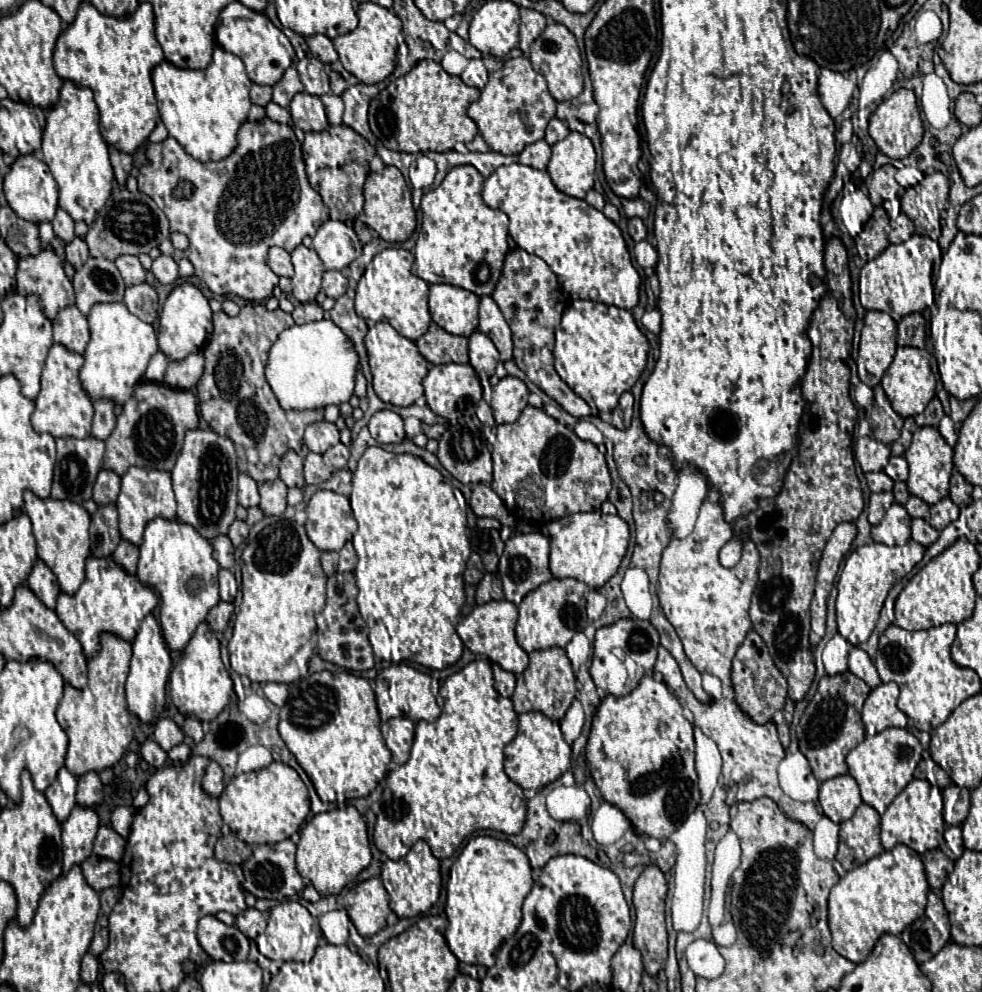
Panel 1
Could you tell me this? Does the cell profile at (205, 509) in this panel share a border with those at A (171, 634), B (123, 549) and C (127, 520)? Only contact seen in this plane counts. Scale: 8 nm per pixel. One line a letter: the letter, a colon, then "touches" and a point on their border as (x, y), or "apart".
A: touches (194, 528)
B: apart
C: touches (174, 493)

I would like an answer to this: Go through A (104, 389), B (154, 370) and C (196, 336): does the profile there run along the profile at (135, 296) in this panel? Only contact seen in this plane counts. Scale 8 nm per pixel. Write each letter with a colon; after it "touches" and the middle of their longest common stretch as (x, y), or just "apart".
A: touches (136, 315)
B: apart
C: touches (158, 311)

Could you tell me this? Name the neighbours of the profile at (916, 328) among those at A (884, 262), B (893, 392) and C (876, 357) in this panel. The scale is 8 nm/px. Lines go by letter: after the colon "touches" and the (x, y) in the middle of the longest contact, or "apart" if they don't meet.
A: touches (911, 313)
B: touches (913, 346)
C: touches (896, 335)

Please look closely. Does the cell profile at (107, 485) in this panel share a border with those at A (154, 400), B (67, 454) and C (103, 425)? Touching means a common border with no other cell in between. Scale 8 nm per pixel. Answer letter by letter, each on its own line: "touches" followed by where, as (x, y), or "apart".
A: touches (111, 470)
B: touches (94, 482)
C: apart

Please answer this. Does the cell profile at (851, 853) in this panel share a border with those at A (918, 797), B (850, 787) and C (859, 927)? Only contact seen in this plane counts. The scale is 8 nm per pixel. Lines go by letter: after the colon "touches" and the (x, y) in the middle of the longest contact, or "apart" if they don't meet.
A: touches (879, 833)
B: touches (852, 814)
C: touches (866, 861)

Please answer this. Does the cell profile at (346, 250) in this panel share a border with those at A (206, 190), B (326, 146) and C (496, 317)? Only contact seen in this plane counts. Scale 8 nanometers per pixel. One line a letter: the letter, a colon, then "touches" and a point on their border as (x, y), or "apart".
A: touches (320, 226)
B: touches (336, 220)
C: apart

